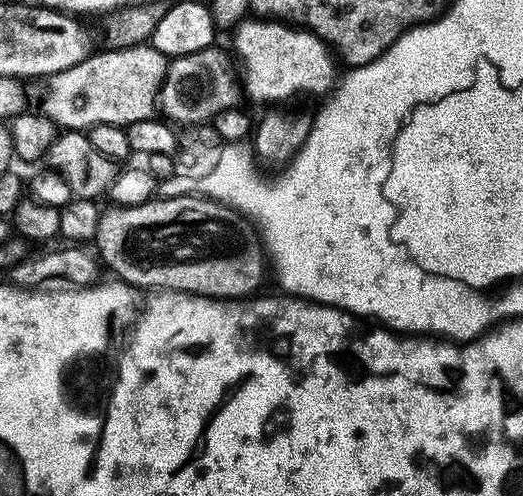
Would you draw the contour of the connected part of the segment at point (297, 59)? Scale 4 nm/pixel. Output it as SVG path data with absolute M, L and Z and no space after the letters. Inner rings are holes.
M250 17L238 24L233 35L241 70L246 70L244 91L249 98L251 95L254 99L267 99L274 105L277 99L288 99L297 91L325 96L335 86L332 52L311 31L285 21Z

